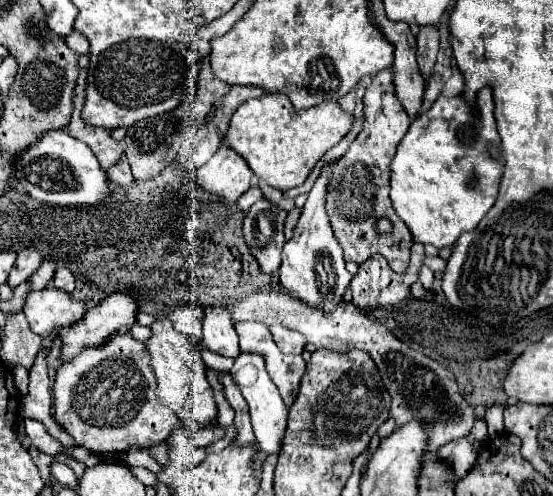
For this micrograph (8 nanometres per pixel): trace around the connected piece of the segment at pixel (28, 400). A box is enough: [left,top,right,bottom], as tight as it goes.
[22,331,74,447]

